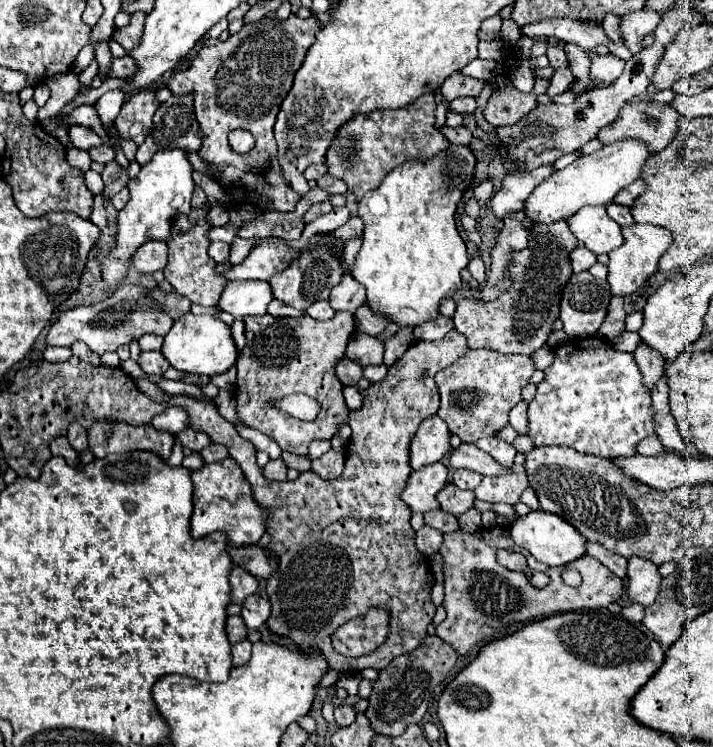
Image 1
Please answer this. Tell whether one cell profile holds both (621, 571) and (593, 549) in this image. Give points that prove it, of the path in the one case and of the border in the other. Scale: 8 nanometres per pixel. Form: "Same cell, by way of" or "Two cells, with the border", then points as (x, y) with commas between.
Same cell, by way of (607, 561)

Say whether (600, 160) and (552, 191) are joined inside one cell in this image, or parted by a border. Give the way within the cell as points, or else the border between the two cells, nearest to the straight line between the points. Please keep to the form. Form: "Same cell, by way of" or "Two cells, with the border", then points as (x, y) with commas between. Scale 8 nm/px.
Same cell, by way of (578, 185)

